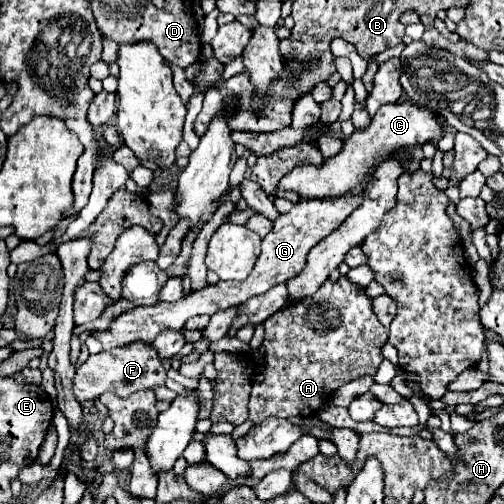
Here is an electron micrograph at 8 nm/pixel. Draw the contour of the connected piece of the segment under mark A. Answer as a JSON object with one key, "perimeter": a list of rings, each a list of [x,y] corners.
{"perimeter":[[[340,277],[338,281],[326,281],[314,295],[306,297],[304,301],[298,301],[286,309],[276,311],[276,315],[270,315],[264,321],[266,337],[266,367],[262,371],[264,381],[256,383],[250,393],[250,421],[254,425],[260,425],[268,417],[308,417],[316,409],[322,409],[330,399],[332,393],[364,375],[374,375],[378,365],[382,363],[380,347],[388,339],[388,329],[380,327],[370,299],[364,295],[364,289],[360,285],[350,283],[346,277]]]}

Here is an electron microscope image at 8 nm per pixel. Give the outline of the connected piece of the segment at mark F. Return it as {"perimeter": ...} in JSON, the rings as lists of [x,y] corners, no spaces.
{"perimeter":[[[128,343],[120,349],[112,351],[102,351],[98,355],[90,355],[88,361],[76,369],[74,377],[74,397],[78,403],[82,401],[94,401],[98,399],[104,391],[112,391],[120,397],[128,397],[136,391],[146,391],[146,389],[156,389],[158,385],[166,383],[166,369],[162,367],[156,349],[152,343]]]}

